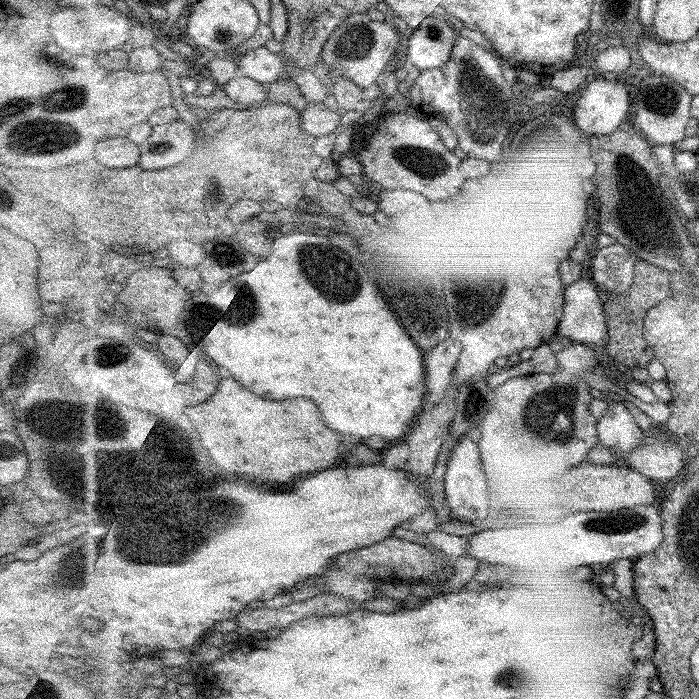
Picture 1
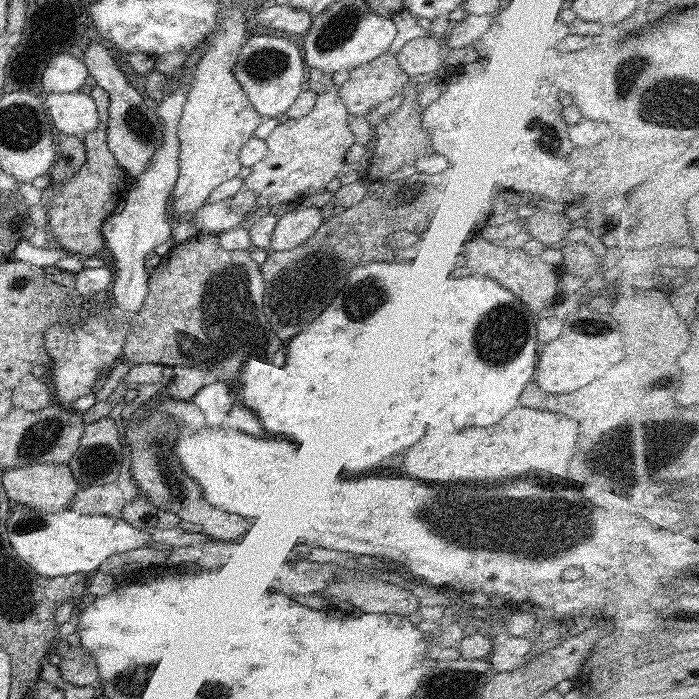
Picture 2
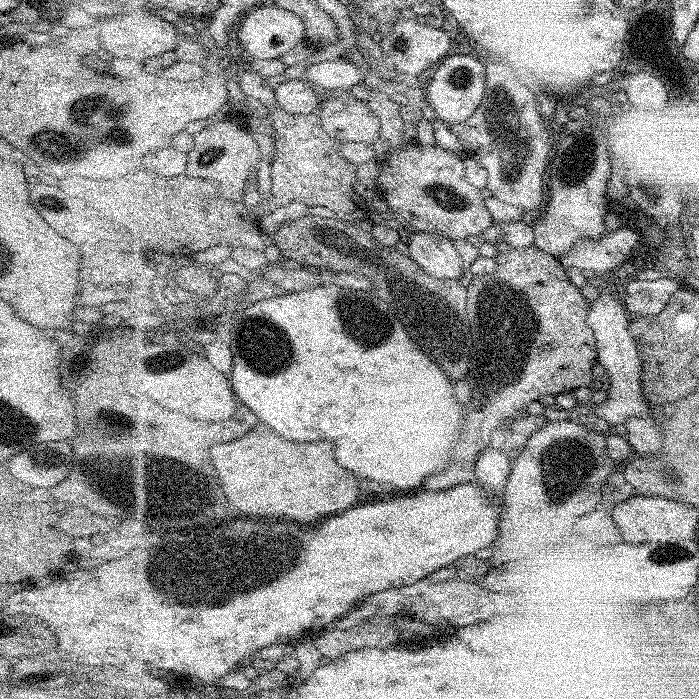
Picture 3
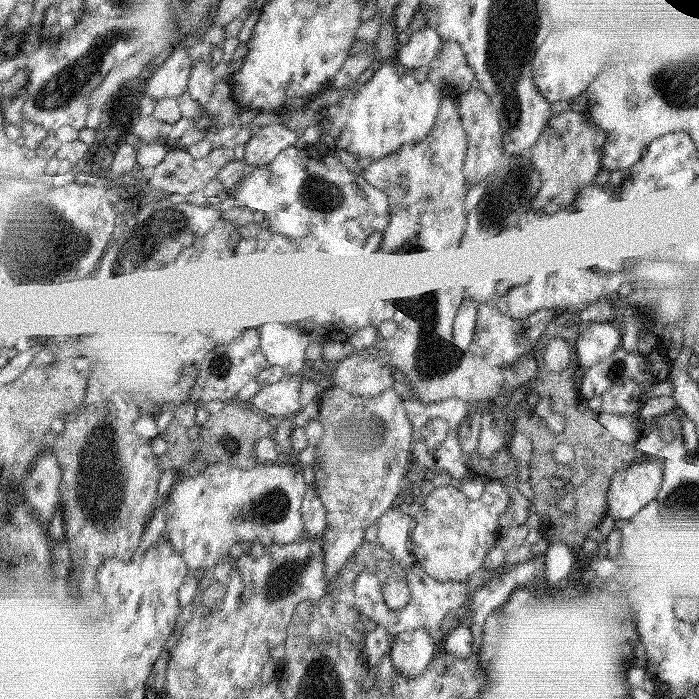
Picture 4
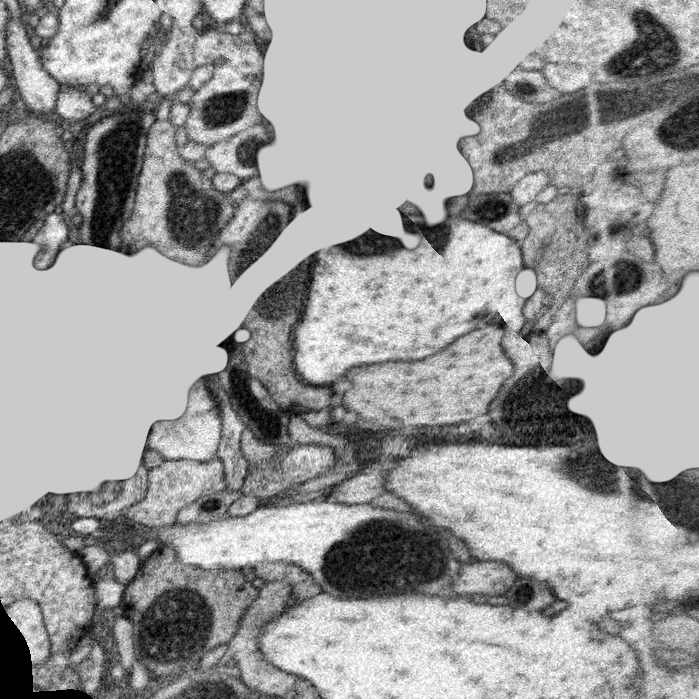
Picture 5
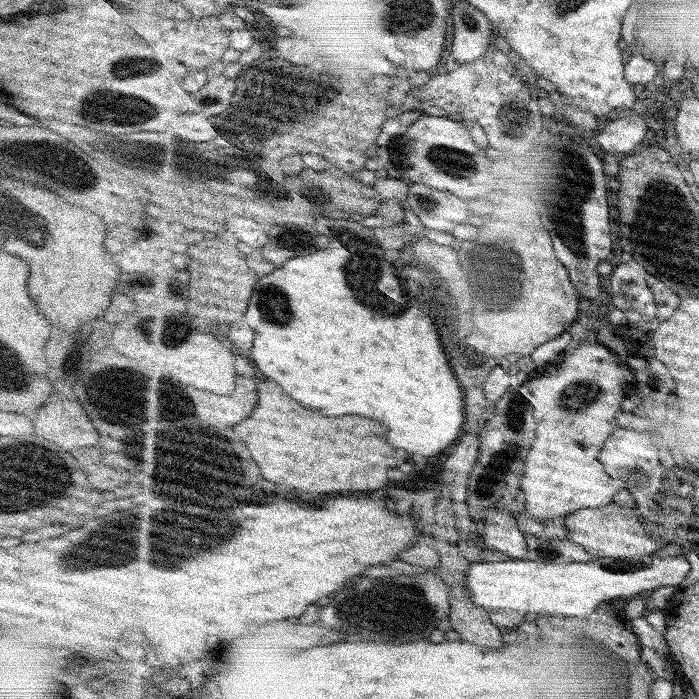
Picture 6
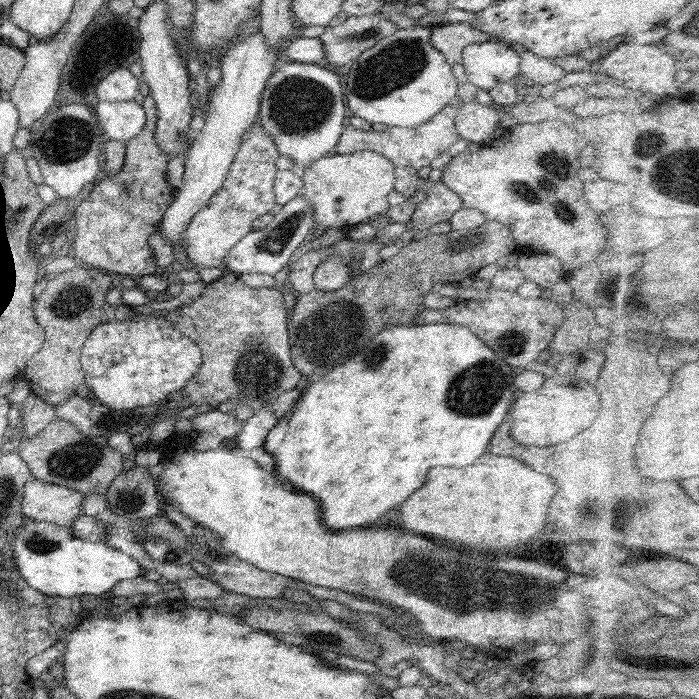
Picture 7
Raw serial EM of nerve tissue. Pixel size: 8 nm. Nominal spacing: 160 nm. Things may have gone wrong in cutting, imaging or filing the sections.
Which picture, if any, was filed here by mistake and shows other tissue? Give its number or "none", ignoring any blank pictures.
4

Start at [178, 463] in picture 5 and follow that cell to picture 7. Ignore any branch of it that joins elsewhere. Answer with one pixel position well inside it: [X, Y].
[40, 502]

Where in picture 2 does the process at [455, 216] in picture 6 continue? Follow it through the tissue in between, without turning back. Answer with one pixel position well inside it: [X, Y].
[290, 230]

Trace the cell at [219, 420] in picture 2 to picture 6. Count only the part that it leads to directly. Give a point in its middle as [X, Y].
[502, 533]

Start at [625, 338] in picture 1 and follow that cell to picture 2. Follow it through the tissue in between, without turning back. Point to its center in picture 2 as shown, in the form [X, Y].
[15, 304]

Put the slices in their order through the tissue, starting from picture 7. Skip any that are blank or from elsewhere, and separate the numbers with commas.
7, 2, 3, 1, 6, 5

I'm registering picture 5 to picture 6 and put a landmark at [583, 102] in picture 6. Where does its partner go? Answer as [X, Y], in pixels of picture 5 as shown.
[100, 58]

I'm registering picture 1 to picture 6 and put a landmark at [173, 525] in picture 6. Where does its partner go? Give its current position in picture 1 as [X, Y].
[139, 516]

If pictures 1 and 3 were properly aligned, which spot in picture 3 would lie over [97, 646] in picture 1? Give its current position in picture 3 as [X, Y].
[129, 687]

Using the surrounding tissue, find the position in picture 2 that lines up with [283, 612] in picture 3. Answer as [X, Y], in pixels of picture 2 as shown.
[467, 569]

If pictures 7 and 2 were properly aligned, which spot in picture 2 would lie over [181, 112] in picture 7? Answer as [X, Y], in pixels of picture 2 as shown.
[131, 90]

